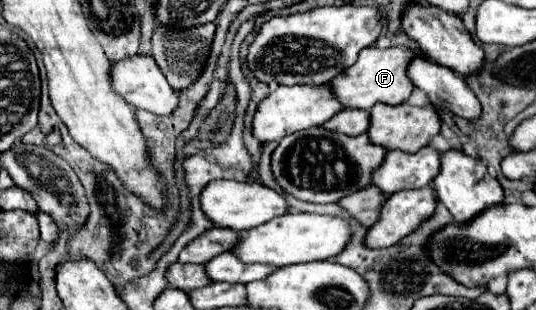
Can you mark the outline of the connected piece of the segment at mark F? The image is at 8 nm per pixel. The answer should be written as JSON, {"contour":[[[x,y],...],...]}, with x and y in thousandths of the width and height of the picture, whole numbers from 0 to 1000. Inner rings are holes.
{"contour":[[[688,148],[674,161],[670,194],[666,206],[659,206],[659,219],[647,219],[636,245],[621,252],[621,265],[614,271],[621,284],[621,303],[636,316],[644,348],[674,348],[688,361],[703,329],[741,342],[741,335],[752,335],[774,284],[759,245],[759,219],[771,187],[774,187],[774,168],[756,148],[729,148],[729,155]]]}

